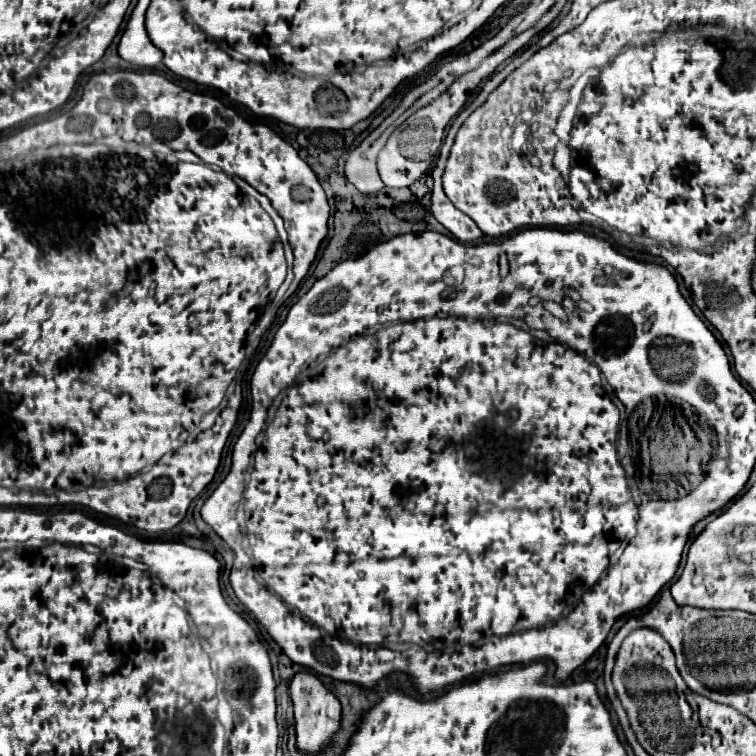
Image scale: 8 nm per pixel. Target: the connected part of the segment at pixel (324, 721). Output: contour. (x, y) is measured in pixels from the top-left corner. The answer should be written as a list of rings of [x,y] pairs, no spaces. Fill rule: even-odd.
[[[299,672],[295,674],[289,694],[295,708],[295,720],[297,720],[297,746],[303,752],[317,752],[319,748],[327,746],[329,738],[337,732],[339,720],[341,720],[341,704],[339,700],[323,686],[317,674],[313,672]]]

